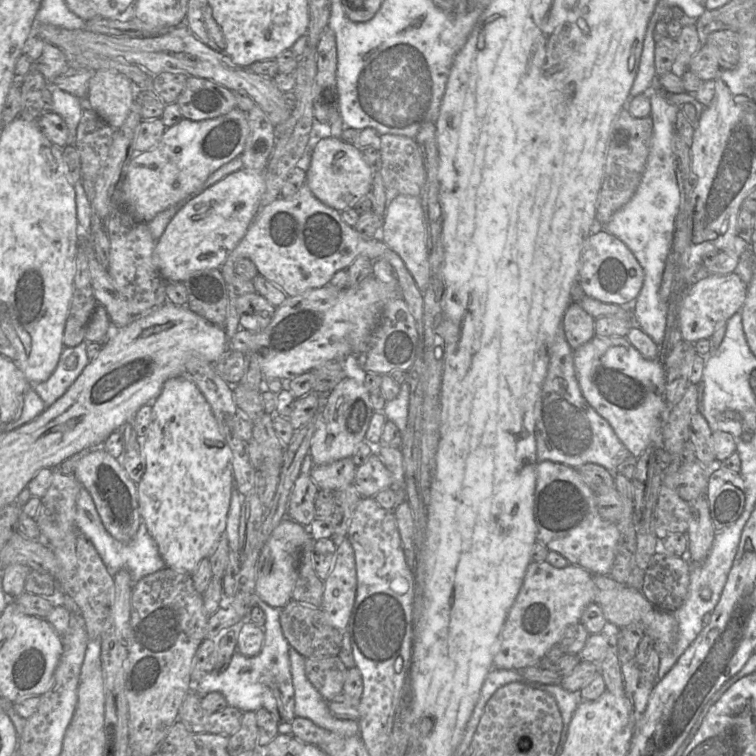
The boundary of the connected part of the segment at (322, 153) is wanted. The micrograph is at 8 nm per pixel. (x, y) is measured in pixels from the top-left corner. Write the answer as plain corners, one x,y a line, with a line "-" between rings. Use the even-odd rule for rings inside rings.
331,136
321,139
315,148
310,148
306,184
323,204
342,212
368,197
372,190
373,170
364,161
361,150
353,144

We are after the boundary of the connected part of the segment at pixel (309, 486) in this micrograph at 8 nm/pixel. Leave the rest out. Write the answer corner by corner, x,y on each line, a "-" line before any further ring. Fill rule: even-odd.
300,474
292,489
287,518
308,528
316,519
315,500
319,487
310,474

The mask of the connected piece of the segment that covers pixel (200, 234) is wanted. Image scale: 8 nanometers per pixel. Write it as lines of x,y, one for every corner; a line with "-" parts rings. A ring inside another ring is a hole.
246,169
238,170
220,181
216,182
215,184
211,185
210,187
202,190
200,193
189,199
179,211
174,215
171,219
169,224
167,225
165,231
161,235
161,237
156,241
154,255
155,255
155,263
158,267
160,275
166,282
184,282
187,280
194,272
199,270
207,270
213,268
220,268
226,258
228,257
229,253
236,247
239,241
245,235
248,227
251,225
252,221
254,220
256,214
260,210
260,199
265,192
266,185
264,179
264,171
249,171

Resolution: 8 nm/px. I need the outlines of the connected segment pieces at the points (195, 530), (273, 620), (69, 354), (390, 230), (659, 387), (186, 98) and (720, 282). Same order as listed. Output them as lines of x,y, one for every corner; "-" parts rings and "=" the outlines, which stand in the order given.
189,377
168,379
155,399
147,404
152,406
152,421
143,439
146,466
137,484
139,513
166,564
164,567
192,573
225,536
233,490
232,451
210,404
=
257,593
255,597
255,606
259,606
266,616
266,622
263,628
265,638
260,653
254,657
246,657
239,651
236,651
225,670
213,671
207,674
199,682
194,683
192,689
200,696
205,696
208,693
218,691
225,696
229,706
235,707
242,712
256,712
263,707
263,686
277,685
282,697
283,720
291,722
296,718
295,690
289,656
290,645
281,628
279,619
280,609
268,605
257,595
=
82,341
75,347
64,346
51,376
46,381
30,383
47,407
65,394
89,364
87,345
87,341
=
399,194
391,199
387,204
379,238
400,256
418,289
423,292
429,283
430,264
428,258
427,230
420,197
=
594,336
574,350
574,367
582,394
613,428
625,448
637,459
650,441
665,401
665,369
657,359
644,358
623,336
=
188,76
176,103
182,118
192,121
213,119
236,108
236,99
231,90
195,76
=
736,272
726,275
708,274
690,286
681,301
678,312
678,326
682,339
695,343
700,339
710,339
714,331
740,311
746,299
748,285

